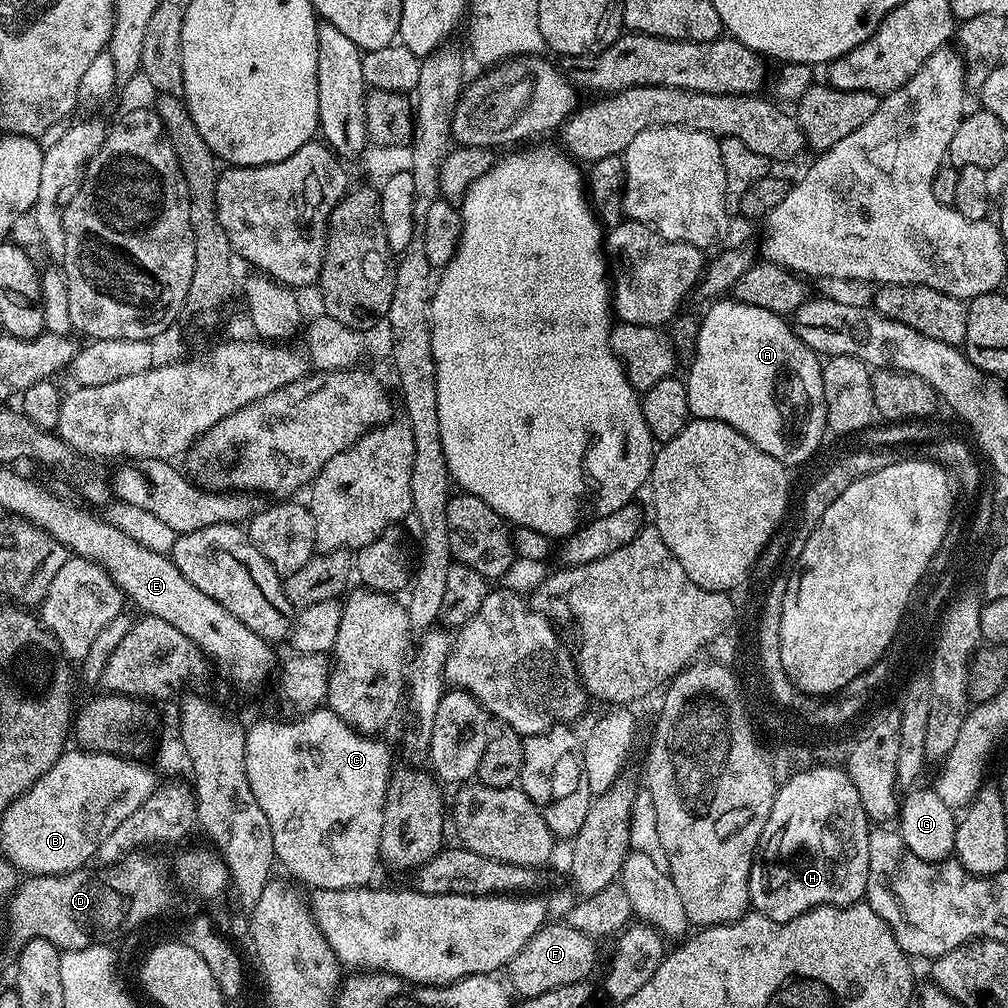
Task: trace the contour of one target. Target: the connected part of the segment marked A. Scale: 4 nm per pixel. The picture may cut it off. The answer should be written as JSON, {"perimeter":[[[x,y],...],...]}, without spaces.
{"perimeter":[[[720,298],[709,303],[707,308],[708,313],[705,314],[704,321],[701,322],[700,329],[696,332],[696,353],[692,356],[692,365],[688,368],[688,376],[686,375],[689,413],[698,420],[717,420],[734,426],[734,430],[738,430],[746,438],[750,438],[750,442],[754,442],[754,446],[758,446],[758,450],[766,450],[766,454],[770,454],[770,458],[778,458],[778,462],[782,462],[785,466],[806,463],[819,450],[828,428],[826,398],[823,397],[821,357],[798,339],[791,323],[785,317],[774,314],[770,310],[762,310],[762,306],[746,306],[746,302]]]}

